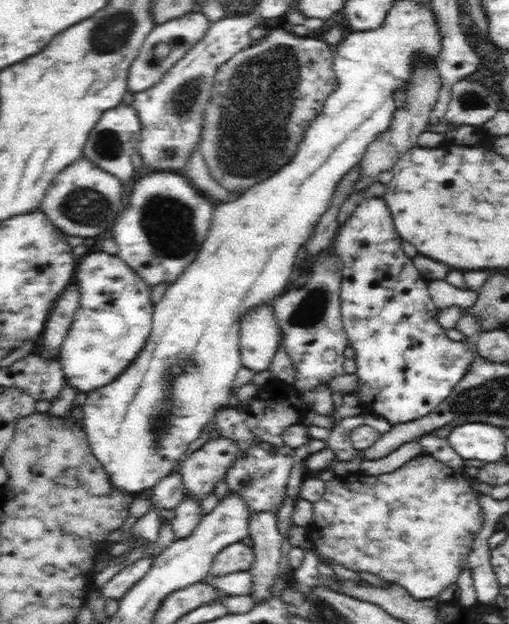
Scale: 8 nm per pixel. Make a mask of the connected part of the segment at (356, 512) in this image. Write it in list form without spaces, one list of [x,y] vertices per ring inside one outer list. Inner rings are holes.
[[[420,454],[414,457],[414,460],[406,462],[402,468],[398,468],[396,472],[392,474],[380,474],[380,476],[364,476],[362,472],[357,472],[348,476],[348,480],[342,480],[342,477],[334,477],[332,480],[325,482],[325,491],[320,500],[313,502],[314,518],[310,525],[310,530],[315,538],[314,547],[317,546],[318,554],[321,556],[320,562],[328,565],[331,562],[336,562],[336,565],[346,566],[346,569],[350,570],[353,576],[355,572],[370,572],[370,574],[376,574],[378,578],[382,578],[384,582],[394,582],[394,584],[400,584],[404,587],[408,594],[416,599],[433,599],[445,589],[457,582],[457,578],[461,573],[461,570],[466,566],[466,560],[468,560],[468,554],[472,550],[472,544],[474,542],[474,536],[480,532],[480,529],[484,528],[484,513],[482,507],[478,503],[478,497],[476,497],[477,490],[475,483],[467,481],[462,474],[456,471],[452,471],[452,468],[448,465],[444,465],[431,455]]]

